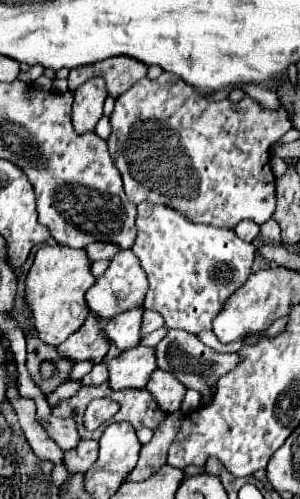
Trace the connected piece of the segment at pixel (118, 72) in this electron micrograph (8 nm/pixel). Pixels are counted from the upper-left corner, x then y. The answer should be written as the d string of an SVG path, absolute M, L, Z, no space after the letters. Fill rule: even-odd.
M119 55L119 57L109 57L101 63L77 67L69 73L69 91L75 91L83 81L99 73L107 83L109 95L117 99L121 93L131 89L139 79L147 77L147 65L133 57Z

